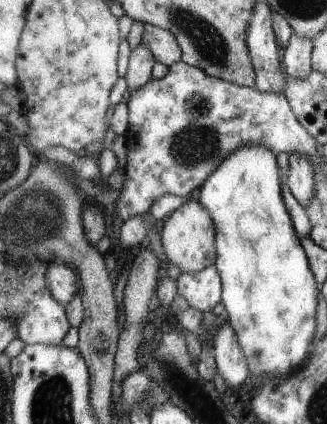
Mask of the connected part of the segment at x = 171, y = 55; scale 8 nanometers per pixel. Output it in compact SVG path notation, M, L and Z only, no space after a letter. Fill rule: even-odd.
M144 24L141 44L152 52L156 62L160 62L166 67L181 61L182 50L178 40L167 29Z

